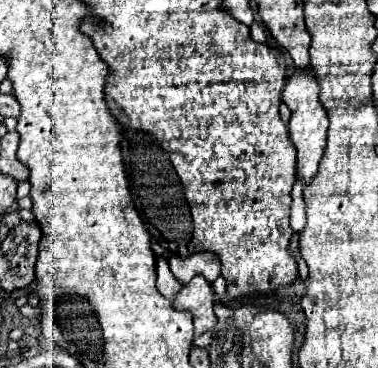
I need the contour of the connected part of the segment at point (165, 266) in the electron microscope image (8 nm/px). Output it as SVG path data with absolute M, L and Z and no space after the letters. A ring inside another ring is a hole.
M157 258L157 290L165 298L173 300L173 294L177 294L179 288L181 288L181 282L173 276L169 262L165 258Z

